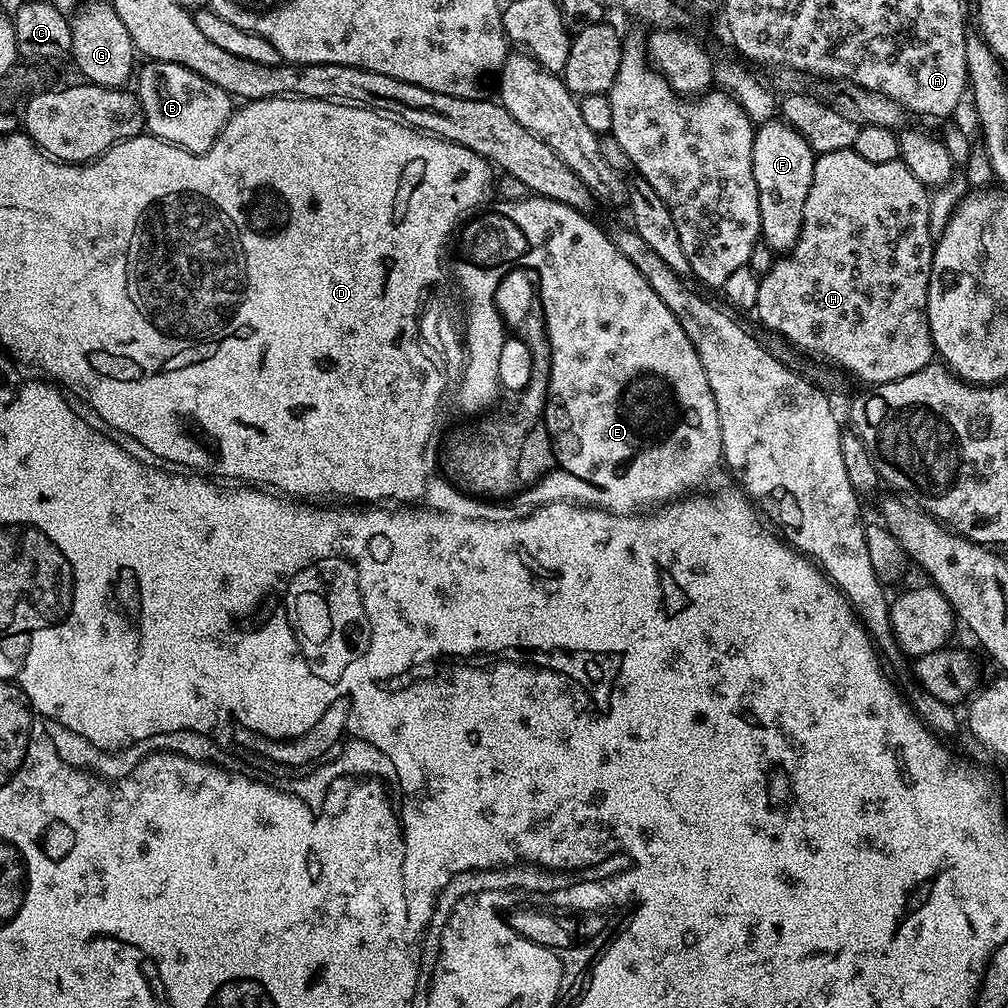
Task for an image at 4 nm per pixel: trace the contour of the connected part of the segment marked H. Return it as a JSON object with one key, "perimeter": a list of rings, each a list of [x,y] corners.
{"perimeter":[[[846,150],[822,152],[814,162],[814,178],[810,182],[810,194],[806,194],[806,210],[802,218],[802,230],[798,234],[798,242],[791,252],[781,255],[765,276],[760,277],[758,286],[758,302],[754,309],[757,316],[766,327],[780,336],[785,336],[796,348],[804,352],[813,352],[816,356],[825,356],[832,364],[845,368],[852,376],[861,380],[861,385],[875,386],[894,382],[898,378],[906,378],[906,374],[914,374],[922,370],[927,364],[933,363],[934,349],[932,335],[928,325],[928,287],[932,273],[932,253],[934,251],[934,237],[930,234],[930,192],[902,161],[894,162],[866,162],[862,154]]]}

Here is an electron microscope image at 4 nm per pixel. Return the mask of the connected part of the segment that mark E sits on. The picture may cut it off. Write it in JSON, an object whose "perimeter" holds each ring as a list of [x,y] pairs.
{"perimeter":[[[529,194],[521,200],[500,200],[497,208],[489,212],[481,211],[473,215],[463,225],[465,229],[464,244],[462,245],[463,260],[459,271],[459,281],[465,287],[465,297],[471,298],[476,292],[496,292],[496,276],[500,276],[500,260],[516,260],[519,268],[531,270],[540,282],[540,301],[544,307],[544,325],[548,327],[548,341],[552,343],[552,363],[555,365],[555,380],[552,383],[552,400],[549,404],[549,423],[552,424],[553,435],[557,437],[558,447],[561,448],[561,460],[576,475],[600,484],[601,490],[598,497],[601,504],[607,504],[610,512],[617,512],[620,516],[640,514],[645,510],[655,509],[657,506],[671,504],[681,498],[687,497],[695,488],[700,488],[716,472],[716,467],[721,467],[724,459],[722,446],[722,426],[718,426],[718,406],[714,402],[714,394],[710,390],[710,382],[706,382],[706,370],[702,370],[702,362],[690,342],[686,338],[686,330],[678,326],[678,318],[666,310],[666,302],[654,294],[650,282],[638,274],[634,262],[626,258],[610,242],[607,231],[599,228],[585,214],[566,206],[557,200],[545,196]]]}

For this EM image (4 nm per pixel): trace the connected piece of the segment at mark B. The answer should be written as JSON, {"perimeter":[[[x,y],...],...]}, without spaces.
{"perimeter":[[[157,60],[145,63],[145,68],[139,69],[138,78],[140,74],[140,81],[134,84],[134,91],[140,98],[140,108],[144,111],[144,123],[147,131],[151,135],[156,136],[160,140],[165,140],[167,144],[173,144],[179,148],[184,148],[188,152],[205,152],[210,150],[210,146],[218,138],[218,134],[226,126],[226,122],[231,118],[234,111],[233,97],[228,95],[226,90],[222,90],[218,86],[214,86],[214,82],[206,82],[206,78],[202,78],[202,74],[194,74],[194,70],[186,70],[186,66],[178,66],[177,64],[167,64],[166,62],[158,62]]]}

